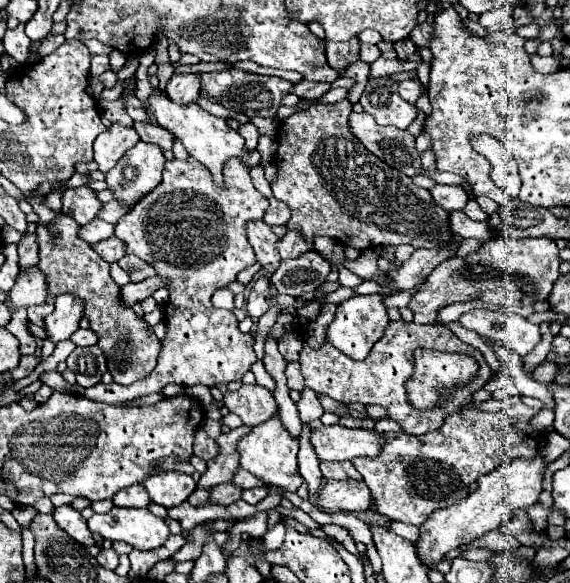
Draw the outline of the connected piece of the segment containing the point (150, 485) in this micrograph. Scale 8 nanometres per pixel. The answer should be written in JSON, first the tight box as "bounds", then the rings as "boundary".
{"bounds":[143,471,195,507],"boundary":[[[167,471],[167,473],[151,475],[149,479],[143,481],[143,485],[149,491],[151,501],[155,501],[163,507],[181,505],[195,491],[193,477],[179,473],[179,471]]]}

